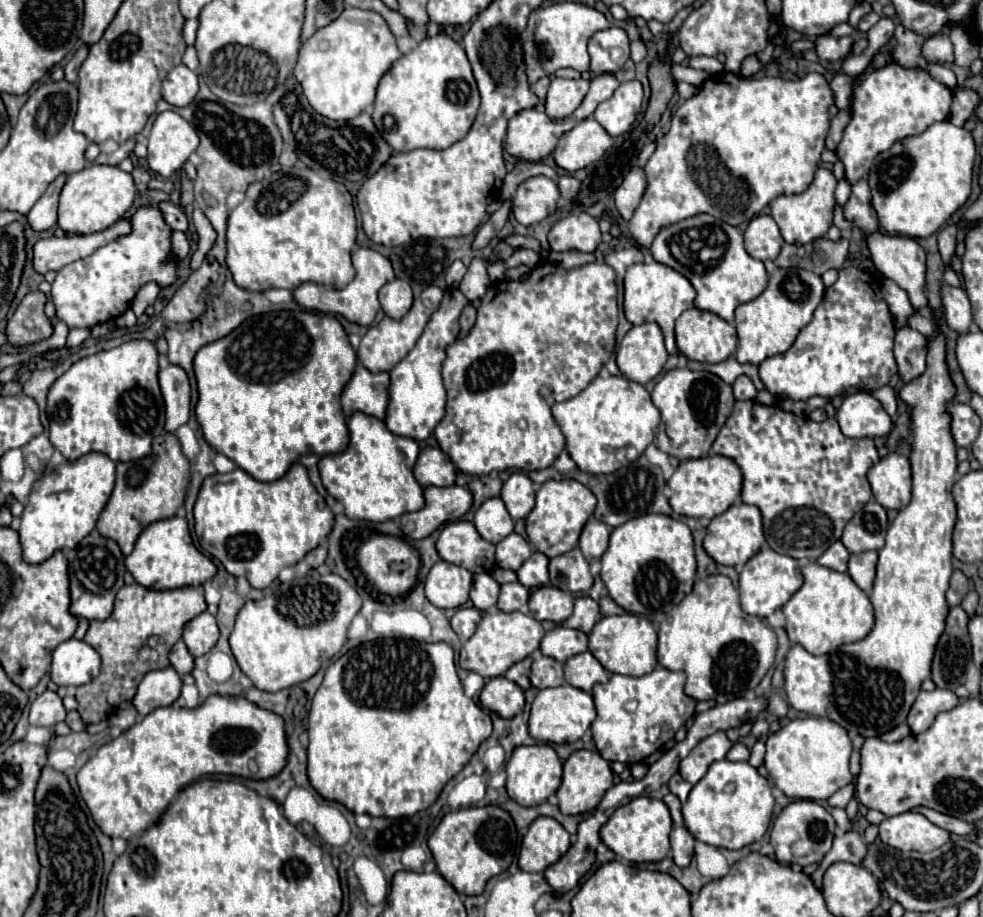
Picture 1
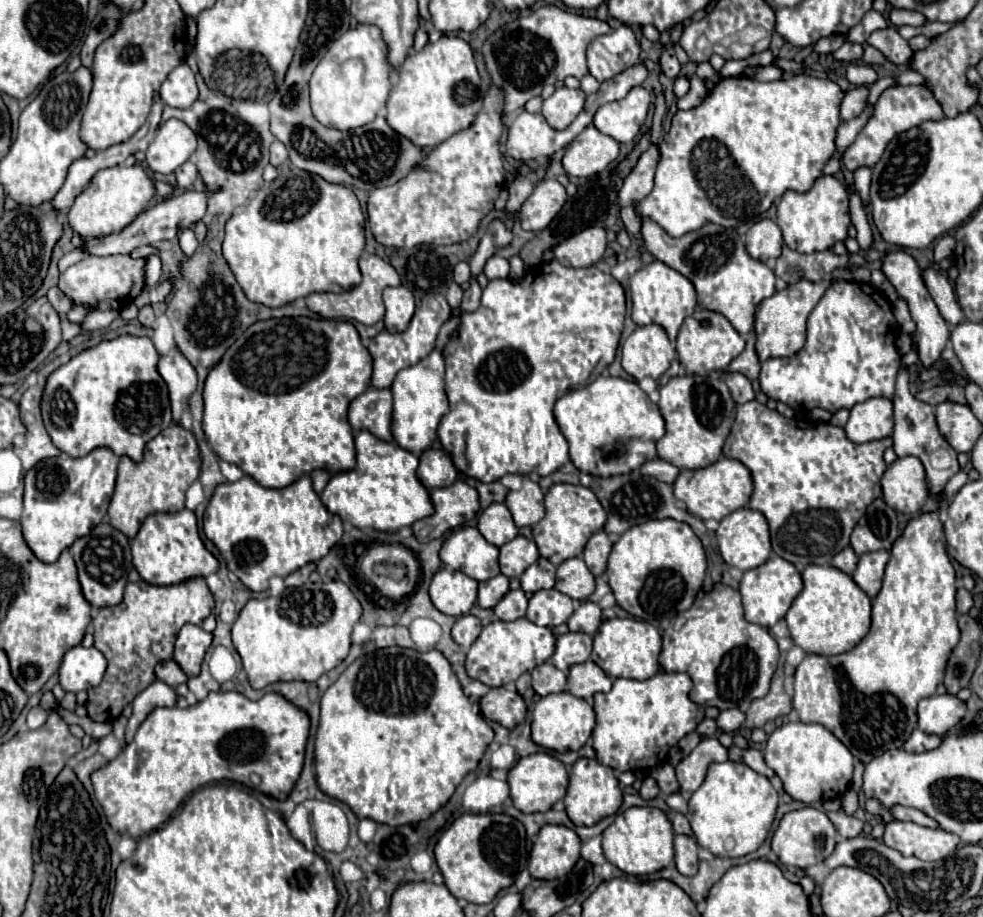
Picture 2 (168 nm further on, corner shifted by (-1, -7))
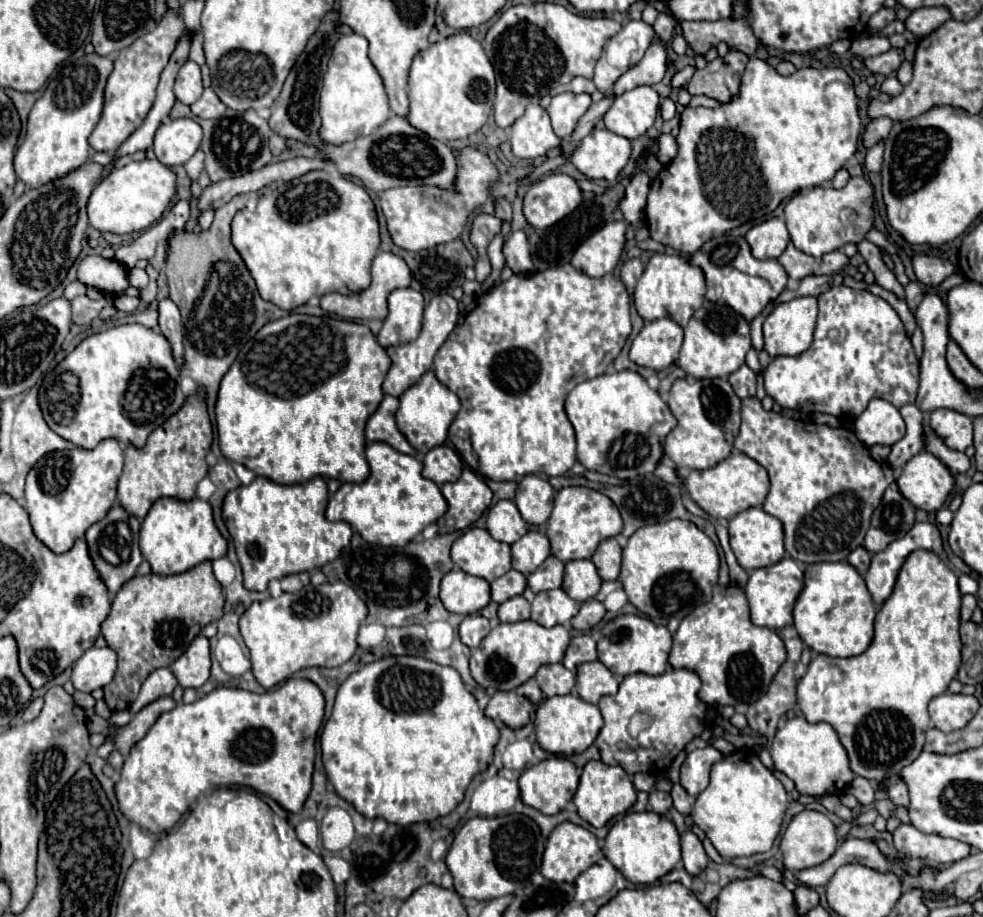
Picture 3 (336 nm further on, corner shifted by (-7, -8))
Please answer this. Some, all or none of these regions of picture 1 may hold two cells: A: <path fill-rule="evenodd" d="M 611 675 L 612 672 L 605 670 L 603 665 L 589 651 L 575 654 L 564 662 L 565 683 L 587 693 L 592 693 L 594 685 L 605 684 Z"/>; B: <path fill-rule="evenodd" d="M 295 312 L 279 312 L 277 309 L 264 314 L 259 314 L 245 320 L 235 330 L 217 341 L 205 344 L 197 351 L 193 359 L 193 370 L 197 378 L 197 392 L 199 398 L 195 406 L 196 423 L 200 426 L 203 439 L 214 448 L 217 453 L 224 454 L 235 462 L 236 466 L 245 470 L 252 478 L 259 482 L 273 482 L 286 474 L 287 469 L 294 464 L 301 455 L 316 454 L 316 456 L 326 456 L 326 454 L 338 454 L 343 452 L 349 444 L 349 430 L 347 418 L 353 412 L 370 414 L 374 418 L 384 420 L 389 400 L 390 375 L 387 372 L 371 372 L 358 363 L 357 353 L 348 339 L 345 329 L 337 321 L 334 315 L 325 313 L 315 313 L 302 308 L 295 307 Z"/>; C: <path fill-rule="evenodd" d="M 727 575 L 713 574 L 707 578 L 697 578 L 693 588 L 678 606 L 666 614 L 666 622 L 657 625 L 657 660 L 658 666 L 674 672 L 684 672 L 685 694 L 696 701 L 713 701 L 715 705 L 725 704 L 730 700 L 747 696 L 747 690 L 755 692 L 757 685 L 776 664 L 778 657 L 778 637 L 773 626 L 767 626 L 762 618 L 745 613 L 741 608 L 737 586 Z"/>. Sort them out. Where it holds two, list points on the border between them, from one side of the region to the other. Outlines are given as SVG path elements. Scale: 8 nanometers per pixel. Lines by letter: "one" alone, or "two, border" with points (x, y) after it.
A: one
B: two, border (357, 362), (339, 396), (341, 411), (346, 418)
C: one

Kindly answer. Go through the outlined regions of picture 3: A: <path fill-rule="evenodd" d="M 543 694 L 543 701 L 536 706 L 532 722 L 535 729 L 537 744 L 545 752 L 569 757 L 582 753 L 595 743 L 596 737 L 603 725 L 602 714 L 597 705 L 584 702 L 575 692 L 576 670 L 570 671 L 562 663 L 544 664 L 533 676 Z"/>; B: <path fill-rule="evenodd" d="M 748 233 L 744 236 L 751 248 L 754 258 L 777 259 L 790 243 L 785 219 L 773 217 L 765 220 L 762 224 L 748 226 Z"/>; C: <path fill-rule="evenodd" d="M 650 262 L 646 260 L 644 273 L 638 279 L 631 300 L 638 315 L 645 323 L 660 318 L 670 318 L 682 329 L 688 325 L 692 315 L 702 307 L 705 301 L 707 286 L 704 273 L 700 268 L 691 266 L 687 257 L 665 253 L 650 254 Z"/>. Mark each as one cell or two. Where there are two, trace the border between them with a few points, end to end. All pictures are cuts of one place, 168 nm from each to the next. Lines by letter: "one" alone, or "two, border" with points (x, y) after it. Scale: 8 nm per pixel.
A: two, border (573, 692), (552, 695), (543, 699)
B: one
C: one

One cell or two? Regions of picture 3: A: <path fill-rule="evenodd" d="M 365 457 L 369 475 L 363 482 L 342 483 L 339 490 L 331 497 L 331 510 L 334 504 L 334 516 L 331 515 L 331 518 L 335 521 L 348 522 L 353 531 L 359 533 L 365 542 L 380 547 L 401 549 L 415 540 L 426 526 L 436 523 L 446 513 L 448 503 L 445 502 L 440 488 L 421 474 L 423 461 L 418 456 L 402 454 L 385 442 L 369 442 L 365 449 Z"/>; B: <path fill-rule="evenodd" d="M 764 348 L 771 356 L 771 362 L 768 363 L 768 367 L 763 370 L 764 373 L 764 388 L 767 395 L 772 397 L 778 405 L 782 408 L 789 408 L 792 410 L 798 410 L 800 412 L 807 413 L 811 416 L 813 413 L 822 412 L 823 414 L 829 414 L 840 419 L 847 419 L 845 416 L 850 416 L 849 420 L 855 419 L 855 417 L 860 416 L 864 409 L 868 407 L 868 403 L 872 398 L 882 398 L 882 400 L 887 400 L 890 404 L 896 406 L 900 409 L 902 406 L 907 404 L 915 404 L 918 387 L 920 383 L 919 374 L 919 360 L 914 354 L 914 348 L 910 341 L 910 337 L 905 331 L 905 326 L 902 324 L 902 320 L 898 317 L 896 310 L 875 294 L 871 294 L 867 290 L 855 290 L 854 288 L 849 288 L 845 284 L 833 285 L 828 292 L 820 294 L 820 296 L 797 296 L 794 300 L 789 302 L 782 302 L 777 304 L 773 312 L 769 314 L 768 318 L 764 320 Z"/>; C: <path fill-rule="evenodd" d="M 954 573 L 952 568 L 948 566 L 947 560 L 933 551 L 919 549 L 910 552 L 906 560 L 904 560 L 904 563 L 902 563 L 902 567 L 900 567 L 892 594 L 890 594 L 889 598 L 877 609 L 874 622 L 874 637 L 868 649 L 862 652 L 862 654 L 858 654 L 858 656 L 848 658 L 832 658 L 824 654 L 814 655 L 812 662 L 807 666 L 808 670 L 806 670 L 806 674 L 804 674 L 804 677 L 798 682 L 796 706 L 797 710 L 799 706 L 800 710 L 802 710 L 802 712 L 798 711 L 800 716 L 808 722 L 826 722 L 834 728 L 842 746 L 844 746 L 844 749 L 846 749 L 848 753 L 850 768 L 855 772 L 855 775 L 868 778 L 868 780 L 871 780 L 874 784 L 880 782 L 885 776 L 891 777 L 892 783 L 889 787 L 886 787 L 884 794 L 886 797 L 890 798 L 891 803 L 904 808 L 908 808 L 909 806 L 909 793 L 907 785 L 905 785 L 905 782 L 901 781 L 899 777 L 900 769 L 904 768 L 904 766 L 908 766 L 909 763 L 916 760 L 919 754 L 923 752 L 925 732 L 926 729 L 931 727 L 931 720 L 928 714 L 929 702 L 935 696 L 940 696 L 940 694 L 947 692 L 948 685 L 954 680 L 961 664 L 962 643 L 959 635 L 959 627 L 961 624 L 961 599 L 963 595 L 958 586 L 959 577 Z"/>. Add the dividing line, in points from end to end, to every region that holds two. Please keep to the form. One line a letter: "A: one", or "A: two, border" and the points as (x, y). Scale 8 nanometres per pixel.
A: one
B: two, border (817, 298), (818, 313), (811, 343), (798, 355), (778, 355), (771, 359)
C: one

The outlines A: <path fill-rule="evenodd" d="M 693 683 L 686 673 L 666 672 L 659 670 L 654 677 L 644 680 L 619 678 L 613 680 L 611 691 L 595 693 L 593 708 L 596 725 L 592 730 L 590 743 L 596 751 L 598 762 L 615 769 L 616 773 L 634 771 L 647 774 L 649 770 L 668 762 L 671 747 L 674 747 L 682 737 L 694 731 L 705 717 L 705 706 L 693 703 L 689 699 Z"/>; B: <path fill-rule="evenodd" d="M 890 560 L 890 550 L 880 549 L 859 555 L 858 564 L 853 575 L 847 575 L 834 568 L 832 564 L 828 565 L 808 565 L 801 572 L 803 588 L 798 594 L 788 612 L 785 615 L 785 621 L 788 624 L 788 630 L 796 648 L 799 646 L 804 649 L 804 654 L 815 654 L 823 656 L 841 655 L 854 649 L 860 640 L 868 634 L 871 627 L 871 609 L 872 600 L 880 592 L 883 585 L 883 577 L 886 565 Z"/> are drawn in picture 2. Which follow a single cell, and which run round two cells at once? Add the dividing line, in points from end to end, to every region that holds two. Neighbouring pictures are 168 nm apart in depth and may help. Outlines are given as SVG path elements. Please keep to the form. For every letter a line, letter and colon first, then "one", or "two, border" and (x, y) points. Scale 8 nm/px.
A: one
B: two, border (851, 576), (855, 584), (870, 599)

